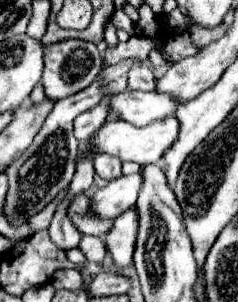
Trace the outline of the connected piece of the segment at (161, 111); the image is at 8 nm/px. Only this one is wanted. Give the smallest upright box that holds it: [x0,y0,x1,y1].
[109,90,179,126]

